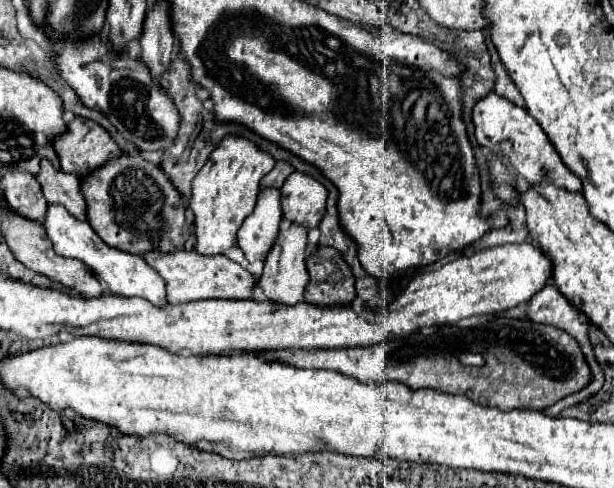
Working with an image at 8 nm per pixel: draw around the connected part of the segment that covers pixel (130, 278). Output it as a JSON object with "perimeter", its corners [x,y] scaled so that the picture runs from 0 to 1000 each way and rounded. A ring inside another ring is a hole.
{"perimeter":[[[78,422],[78,439],[75,439],[75,480],[85,492],[85,504],[91,512],[91,520],[101,520],[107,529],[124,529],[130,533],[163,578],[169,578],[179,594],[179,602],[192,602],[202,611],[235,611],[241,619],[248,619],[251,627],[270,627],[270,578],[264,574],[264,566],[238,541],[238,533],[231,525],[215,525],[205,520],[199,512],[186,512],[179,504],[173,504],[173,496],[166,496],[160,488],[160,480],[143,463],[143,455],[127,455],[121,443],[114,443],[107,430],[101,430],[101,422]]]}

